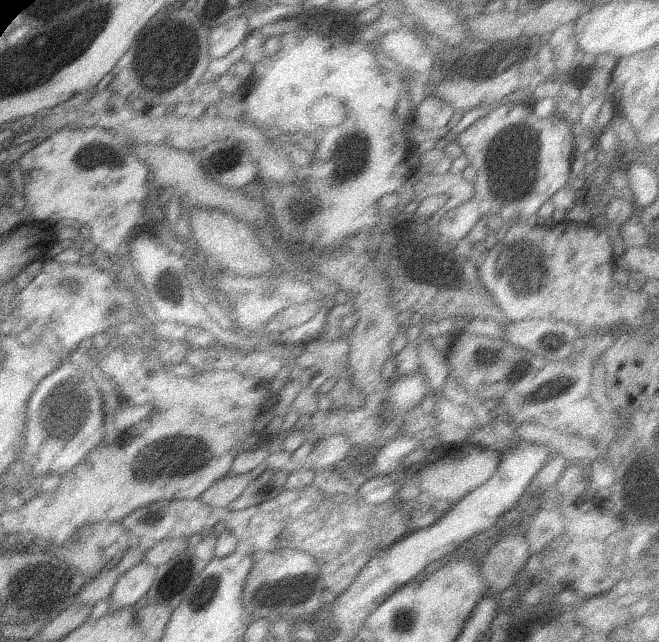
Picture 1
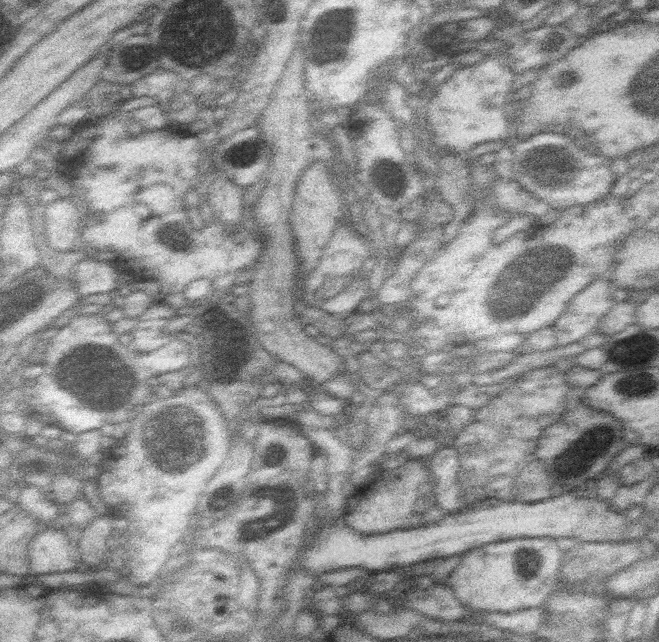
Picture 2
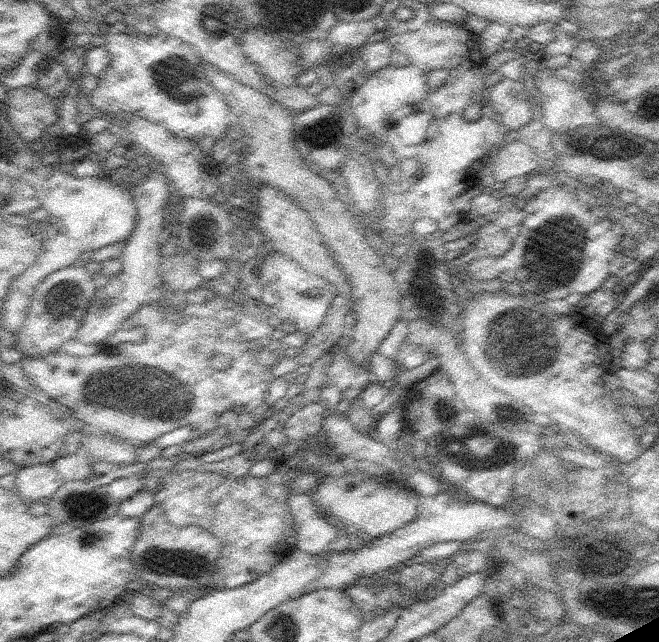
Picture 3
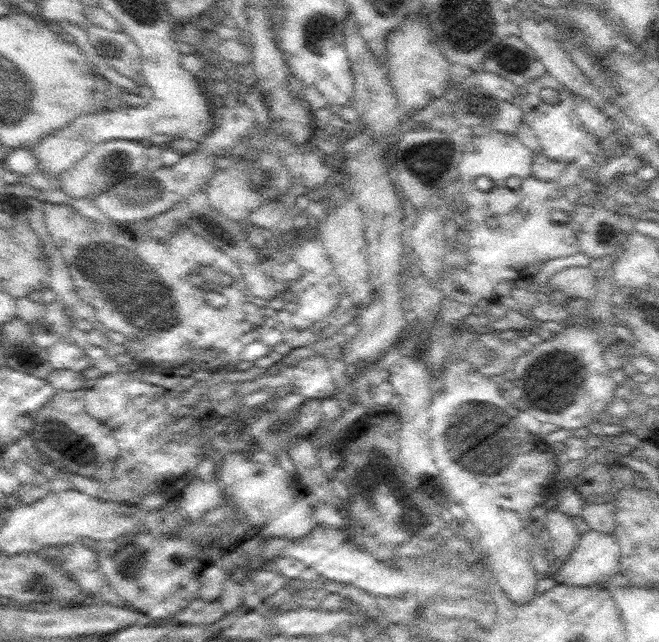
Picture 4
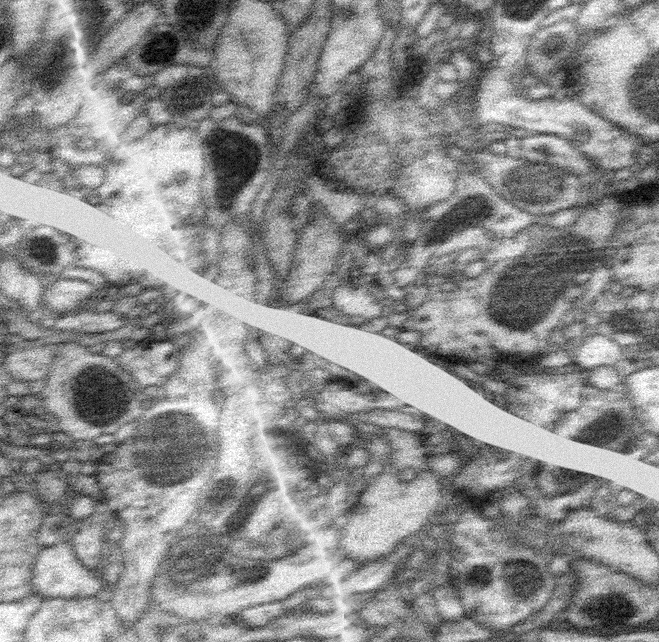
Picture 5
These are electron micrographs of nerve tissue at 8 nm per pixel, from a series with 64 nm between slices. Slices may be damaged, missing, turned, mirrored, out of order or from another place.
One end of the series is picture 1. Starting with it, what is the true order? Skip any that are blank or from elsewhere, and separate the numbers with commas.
1, 2, 3, 4, 5

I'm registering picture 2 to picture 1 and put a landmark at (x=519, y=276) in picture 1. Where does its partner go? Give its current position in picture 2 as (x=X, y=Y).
(x=183, y=441)

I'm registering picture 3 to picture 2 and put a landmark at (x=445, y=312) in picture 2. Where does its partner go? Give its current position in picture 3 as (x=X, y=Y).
(x=225, y=374)

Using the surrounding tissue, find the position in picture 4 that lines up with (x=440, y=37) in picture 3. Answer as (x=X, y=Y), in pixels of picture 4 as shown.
(x=571, y=135)

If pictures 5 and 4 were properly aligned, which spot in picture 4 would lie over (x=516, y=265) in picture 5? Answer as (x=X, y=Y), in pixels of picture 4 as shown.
(x=150, y=274)

